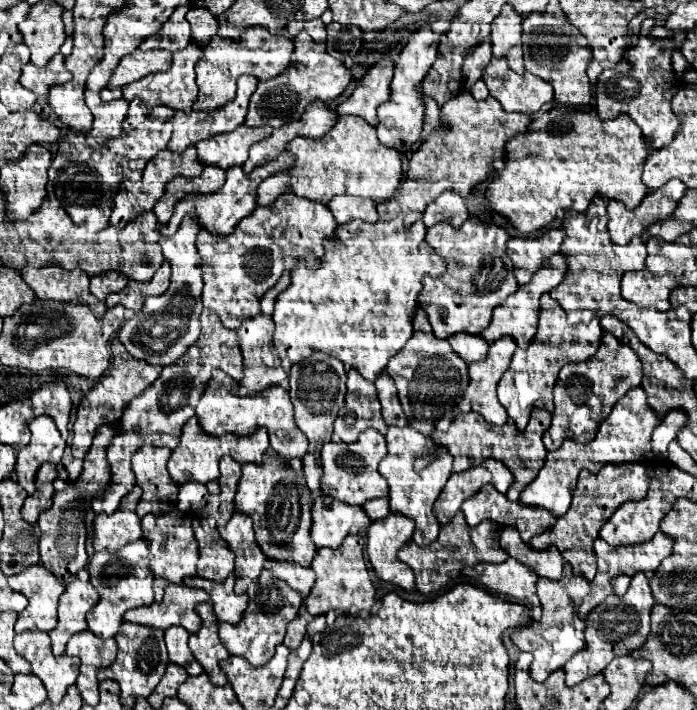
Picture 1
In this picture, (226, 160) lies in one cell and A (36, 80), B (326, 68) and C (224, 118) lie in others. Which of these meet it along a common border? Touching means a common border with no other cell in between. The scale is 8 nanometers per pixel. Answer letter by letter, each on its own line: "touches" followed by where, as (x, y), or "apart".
A: apart
B: touches (259, 126)
C: touches (220, 133)

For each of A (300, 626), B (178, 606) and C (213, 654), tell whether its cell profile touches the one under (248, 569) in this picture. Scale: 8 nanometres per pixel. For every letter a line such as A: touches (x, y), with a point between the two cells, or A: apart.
A: apart
B: apart
C: apart

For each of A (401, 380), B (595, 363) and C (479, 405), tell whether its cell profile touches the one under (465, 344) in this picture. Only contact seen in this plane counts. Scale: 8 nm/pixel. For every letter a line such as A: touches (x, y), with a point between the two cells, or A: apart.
A: touches (456, 352)
B: apart
C: touches (482, 358)

